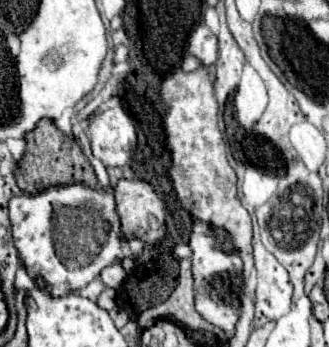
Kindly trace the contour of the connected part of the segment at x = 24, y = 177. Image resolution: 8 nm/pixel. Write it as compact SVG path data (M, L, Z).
M40 120L40 124L26 134L26 154L16 168L16 180L20 190L24 190L26 194L38 194L46 188L66 184L86 184L90 188L98 188L94 168L82 154L78 142L64 136L50 120Z

